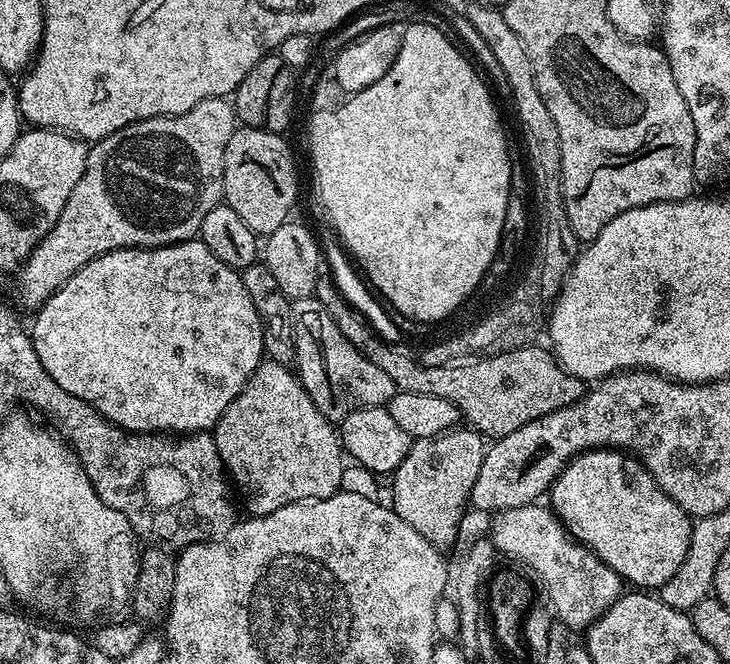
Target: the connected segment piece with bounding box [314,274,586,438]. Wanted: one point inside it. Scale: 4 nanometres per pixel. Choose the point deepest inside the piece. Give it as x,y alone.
500,396

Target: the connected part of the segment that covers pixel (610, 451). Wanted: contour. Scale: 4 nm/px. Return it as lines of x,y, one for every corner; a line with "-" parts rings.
593,448
576,456
560,471
560,477
552,483
550,489
550,507
561,520
568,533
581,544
585,544
610,570
620,575
621,581
630,583
640,590
658,590
674,574
690,550
690,534
694,523
693,517
674,502
654,482
643,464
635,456
615,448

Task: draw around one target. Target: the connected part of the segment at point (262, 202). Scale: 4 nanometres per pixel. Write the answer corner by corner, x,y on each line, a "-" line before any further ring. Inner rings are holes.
240,126
232,133
230,142
226,142
223,203
231,206
234,214
260,238
266,238
278,230
278,226
289,223
291,216
288,215
296,204
296,160
282,137
280,132
270,132
267,128

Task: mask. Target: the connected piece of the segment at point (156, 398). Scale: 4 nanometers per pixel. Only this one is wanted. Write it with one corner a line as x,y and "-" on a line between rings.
199,238
184,240
181,244
167,244
161,248
123,248
102,254
82,266
78,274
71,276
45,304
35,309
34,316
36,321
30,324
32,345
42,366
46,366
46,374
50,374
50,378
54,378
62,390
74,394
74,398
82,398
82,402
94,406
94,410
102,413
110,423
128,432
191,434
215,429
216,419
226,410
226,406
230,406
230,402
234,402
234,398
238,398
242,386
246,386
250,374
254,374
266,356
262,321
258,318
254,302
250,302
250,294
246,294
240,272
226,266
222,258
214,258
214,254
210,254
210,250

